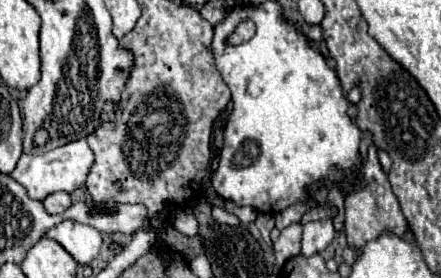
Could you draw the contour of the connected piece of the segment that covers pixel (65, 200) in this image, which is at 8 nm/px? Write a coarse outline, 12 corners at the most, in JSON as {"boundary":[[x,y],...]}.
{"boundary":[[54,192],[42,204],[48,214],[62,214],[72,206],[68,192]]}

